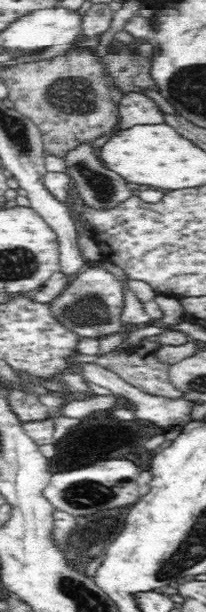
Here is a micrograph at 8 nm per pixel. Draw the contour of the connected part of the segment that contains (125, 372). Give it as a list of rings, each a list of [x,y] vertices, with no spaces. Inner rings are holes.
[[[142,338],[142,340],[136,341],[133,345],[125,349],[116,349],[108,352],[108,354],[97,353],[94,355],[86,355],[75,352],[73,359],[81,363],[97,364],[113,372],[126,384],[133,386],[133,388],[144,394],[159,396],[160,398],[167,398],[168,400],[186,399],[186,393],[170,382],[168,370],[170,370],[171,364],[158,359],[158,355],[156,355],[156,352],[158,352],[162,346],[163,344],[160,341],[152,342],[152,340],[148,340],[148,338]]]

